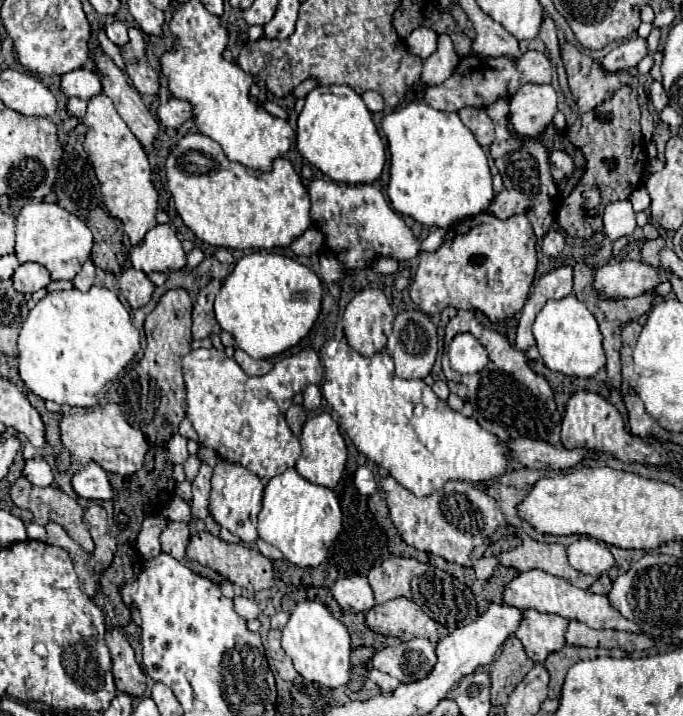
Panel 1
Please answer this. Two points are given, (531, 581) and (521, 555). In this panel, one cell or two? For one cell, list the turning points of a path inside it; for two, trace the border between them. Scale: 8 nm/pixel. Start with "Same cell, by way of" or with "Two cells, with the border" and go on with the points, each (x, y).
Two cells, with the border (520, 573), (526, 573), (535, 569), (543, 570), (552, 574), (552, 576), (564, 578), (566, 582), (578, 588), (588, 589)

